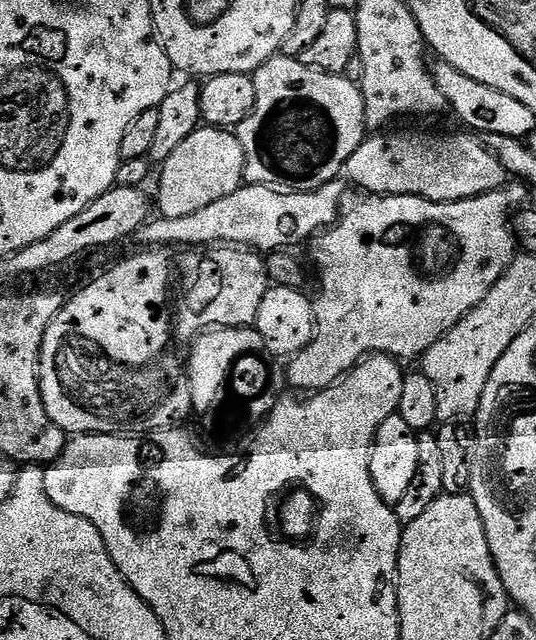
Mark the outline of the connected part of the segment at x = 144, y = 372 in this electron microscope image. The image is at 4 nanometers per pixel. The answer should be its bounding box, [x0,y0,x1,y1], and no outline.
[40,244,270,436]

